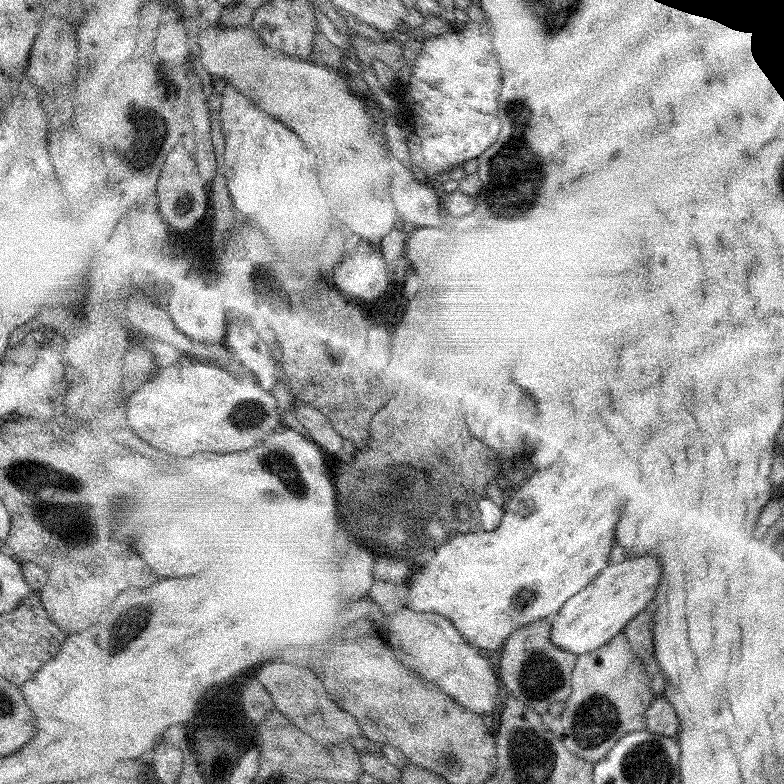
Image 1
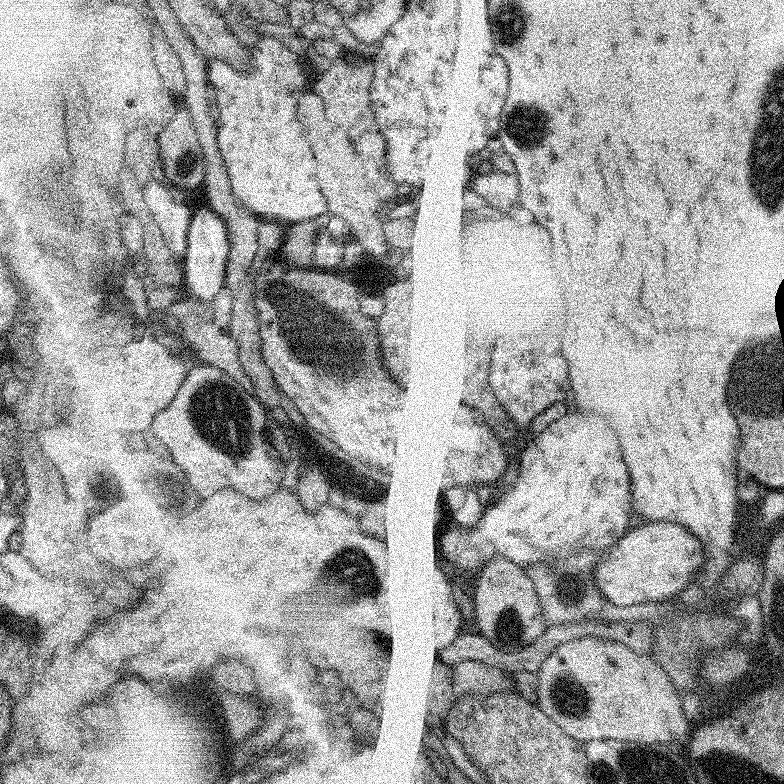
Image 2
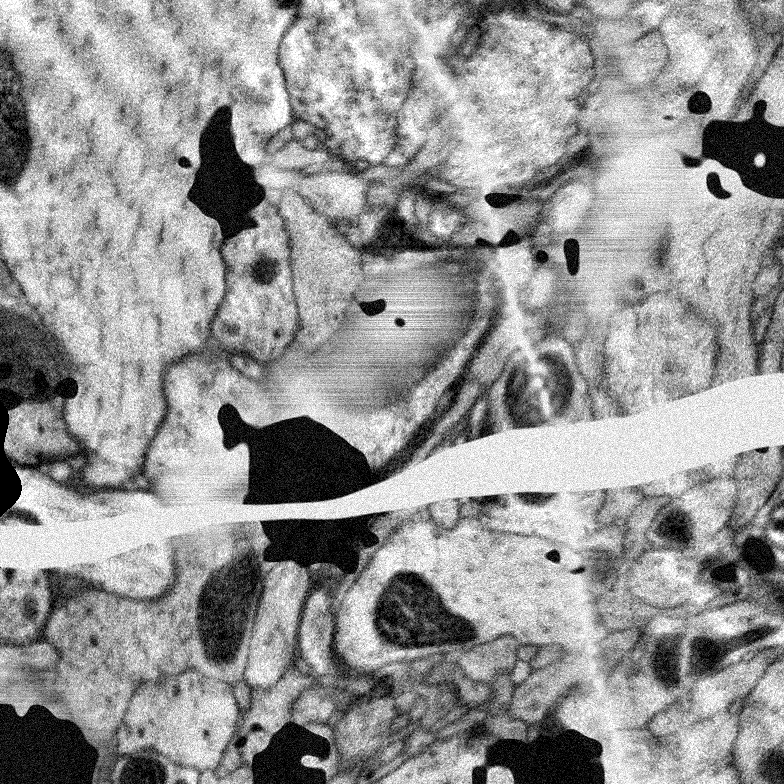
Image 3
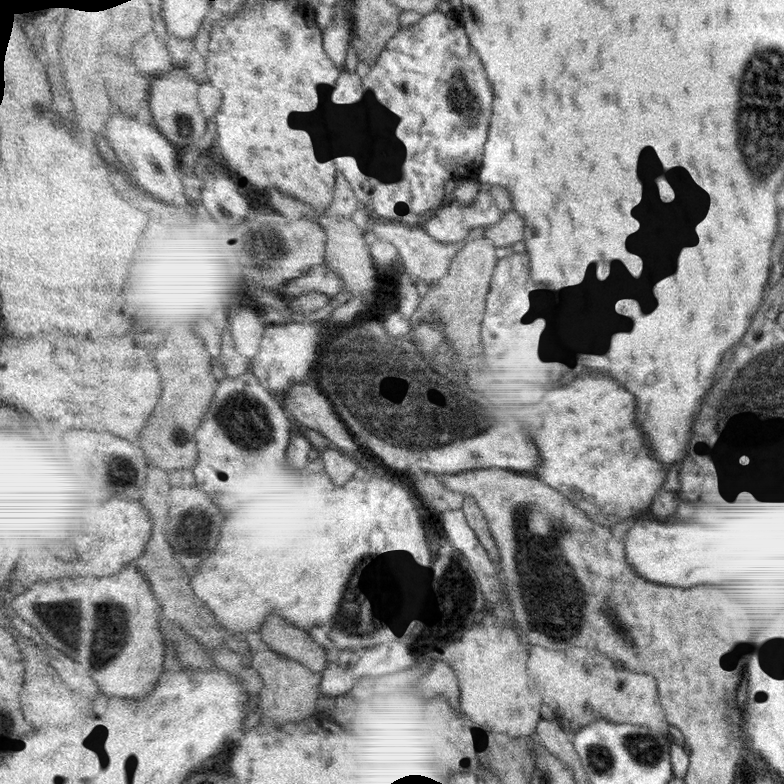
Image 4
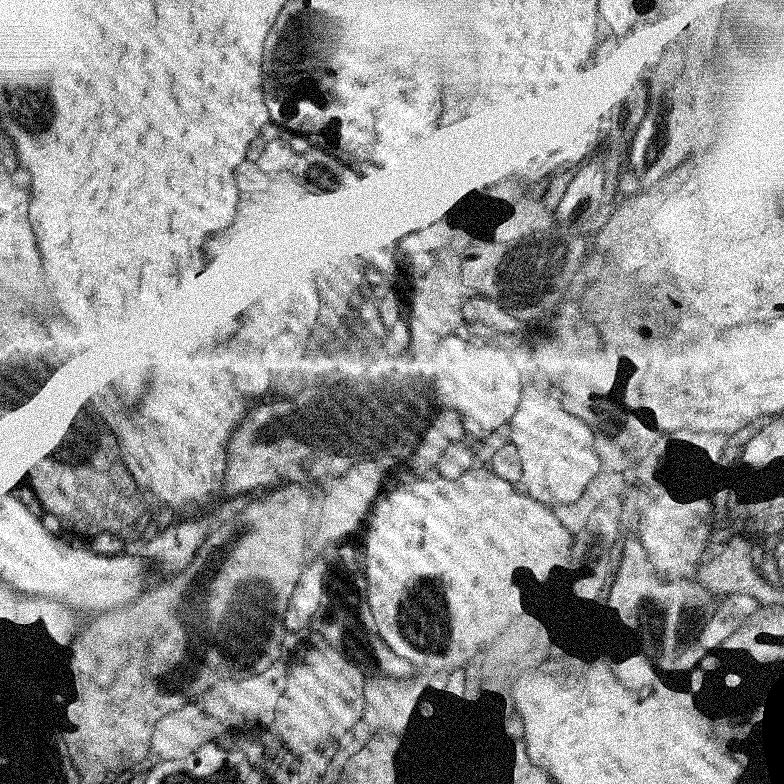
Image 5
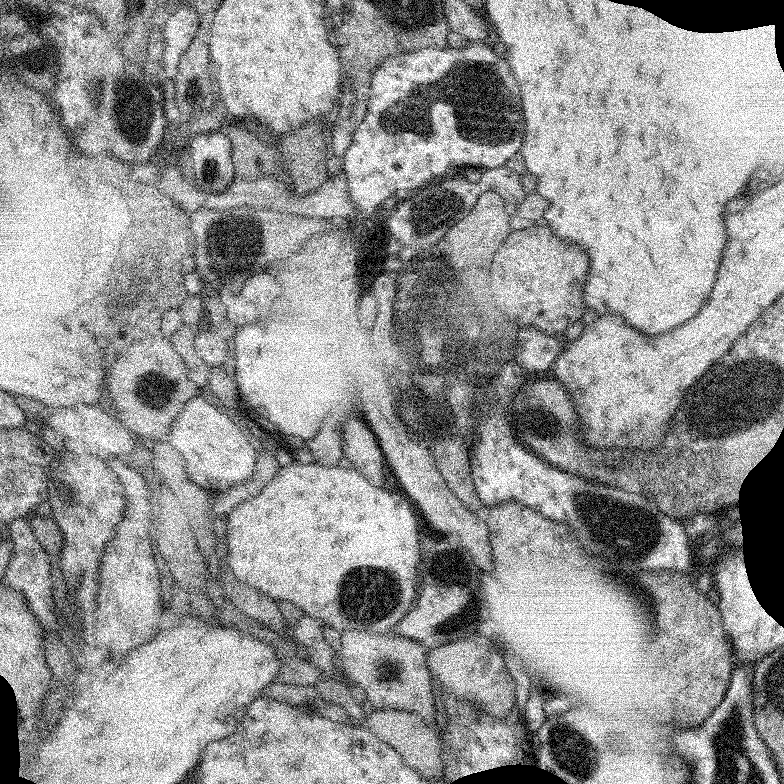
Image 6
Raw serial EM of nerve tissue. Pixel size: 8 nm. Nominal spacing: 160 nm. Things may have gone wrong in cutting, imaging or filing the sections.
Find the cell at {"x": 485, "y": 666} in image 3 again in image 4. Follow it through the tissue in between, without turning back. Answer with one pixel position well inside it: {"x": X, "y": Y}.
{"x": 284, "y": 637}

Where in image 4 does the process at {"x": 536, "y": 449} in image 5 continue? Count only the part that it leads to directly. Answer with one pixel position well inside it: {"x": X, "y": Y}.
{"x": 244, "y": 445}

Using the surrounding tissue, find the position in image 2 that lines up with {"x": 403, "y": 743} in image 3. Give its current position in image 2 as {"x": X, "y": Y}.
{"x": 343, "y": 711}

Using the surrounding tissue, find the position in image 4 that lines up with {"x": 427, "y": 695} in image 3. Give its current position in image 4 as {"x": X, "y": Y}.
{"x": 353, "y": 694}

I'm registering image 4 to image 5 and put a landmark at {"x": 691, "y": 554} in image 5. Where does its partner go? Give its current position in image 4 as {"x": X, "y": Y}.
{"x": 78, "y": 554}

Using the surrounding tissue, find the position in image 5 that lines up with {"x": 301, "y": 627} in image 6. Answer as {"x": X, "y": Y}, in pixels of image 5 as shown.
{"x": 474, "y": 653}

